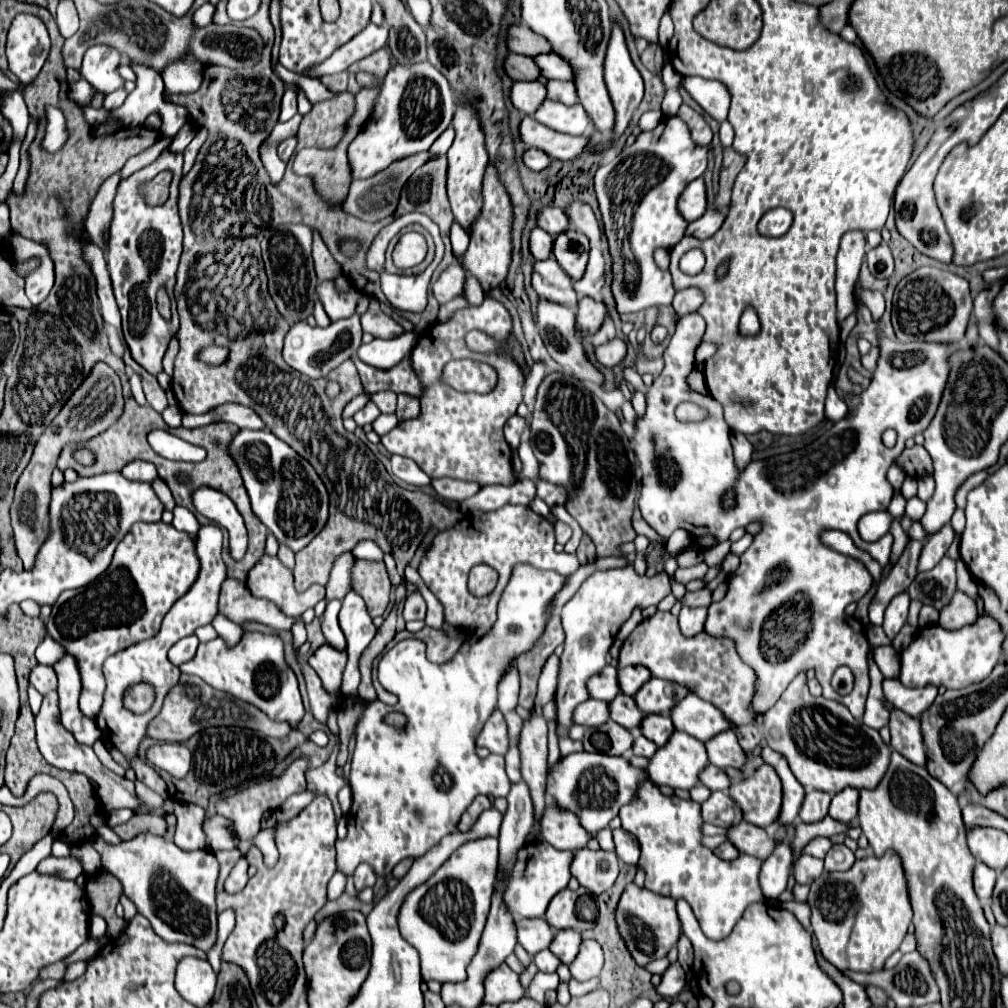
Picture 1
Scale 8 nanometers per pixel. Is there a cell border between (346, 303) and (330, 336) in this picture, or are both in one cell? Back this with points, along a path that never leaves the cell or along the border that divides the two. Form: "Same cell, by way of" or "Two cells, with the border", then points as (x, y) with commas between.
Two cells, with the border (331, 322), (335, 322), (344, 318), (351, 318), (356, 312), (358, 301), (362, 295)

